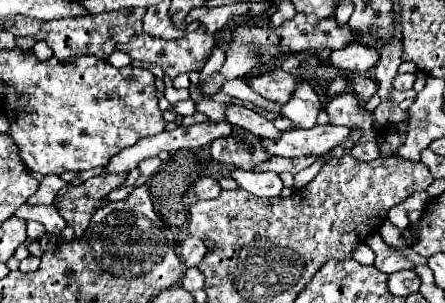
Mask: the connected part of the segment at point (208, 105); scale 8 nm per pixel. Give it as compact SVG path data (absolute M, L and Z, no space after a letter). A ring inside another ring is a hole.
M202 100L200 104L196 104L196 110L198 112L202 112L202 114L206 114L210 120L226 120L224 118L224 112L226 112L226 108L228 106L232 106L230 102L214 102L214 100Z

